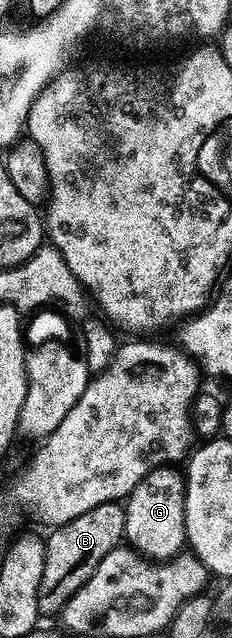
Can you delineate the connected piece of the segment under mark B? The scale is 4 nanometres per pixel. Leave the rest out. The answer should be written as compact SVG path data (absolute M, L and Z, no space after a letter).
M111 501L94 507L70 523L55 526L44 541L42 583L38 587L38 607L41 614L59 614L69 599L98 571L98 563L124 541L124 505Z

